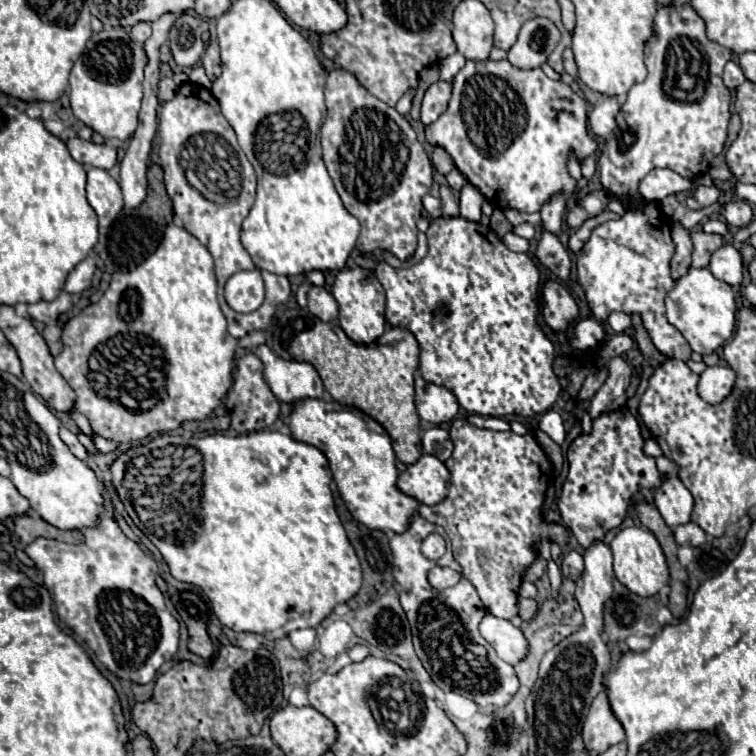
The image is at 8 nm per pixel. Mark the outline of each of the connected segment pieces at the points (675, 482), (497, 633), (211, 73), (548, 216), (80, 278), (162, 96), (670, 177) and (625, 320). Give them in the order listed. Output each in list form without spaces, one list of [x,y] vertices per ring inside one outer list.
[[[658,457],[658,467],[666,473],[668,479],[658,489],[654,489],[654,503],[666,525],[674,529],[676,525],[690,521],[694,499],[692,493],[678,479],[676,467],[666,457]]]
[[[486,613],[480,621],[480,635],[494,647],[500,659],[510,665],[516,665],[528,651],[528,643],[518,627],[506,619],[498,619],[492,613]]]
[[[216,37],[210,39],[210,43],[202,55],[202,65],[206,67],[206,75],[210,79],[216,79],[220,75],[220,47],[218,47]]]
[[[558,193],[558,195],[550,197],[550,201],[546,201],[540,209],[544,227],[554,235],[558,235],[562,231],[560,225],[562,225],[562,215],[564,215],[564,209],[566,209],[566,201],[568,201],[568,197],[564,193]]]
[[[86,257],[84,261],[80,261],[70,271],[70,275],[66,279],[66,285],[64,285],[64,291],[68,291],[68,293],[82,293],[84,289],[90,287],[90,281],[92,281],[94,271],[96,271],[94,257]]]
[[[168,77],[160,79],[160,83],[158,83],[158,99],[168,101],[168,99],[174,97],[174,93],[176,93],[176,83],[172,79],[168,79]]]
[[[654,169],[640,181],[638,193],[646,201],[660,201],[666,195],[682,193],[682,191],[688,191],[690,187],[692,187],[692,183],[684,177],[680,177],[678,173],[674,173],[670,169]]]
[[[612,313],[608,317],[608,325],[616,331],[616,333],[622,333],[626,331],[626,327],[630,325],[630,315],[628,313]]]

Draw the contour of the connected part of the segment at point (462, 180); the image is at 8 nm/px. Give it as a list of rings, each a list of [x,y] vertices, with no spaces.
[[[456,168],[446,175],[446,181],[448,181],[448,185],[450,185],[452,189],[456,189],[456,191],[460,191],[460,189],[467,183],[467,179]]]

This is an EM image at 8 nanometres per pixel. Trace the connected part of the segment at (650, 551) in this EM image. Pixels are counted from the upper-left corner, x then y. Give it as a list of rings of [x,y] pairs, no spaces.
[[[636,525],[620,529],[618,535],[612,539],[610,549],[614,555],[614,575],[632,593],[636,593],[640,597],[652,597],[668,583],[670,577],[668,577],[668,565],[666,565],[664,553],[662,553],[660,543],[656,541],[654,533],[650,533],[648,529],[636,527]]]

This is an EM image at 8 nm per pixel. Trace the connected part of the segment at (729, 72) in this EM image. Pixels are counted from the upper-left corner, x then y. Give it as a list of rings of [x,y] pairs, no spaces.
[[[728,61],[728,65],[724,67],[724,85],[726,85],[730,91],[734,91],[734,89],[740,87],[744,81],[746,81],[746,77],[744,77],[742,69],[740,69],[734,61]]]

